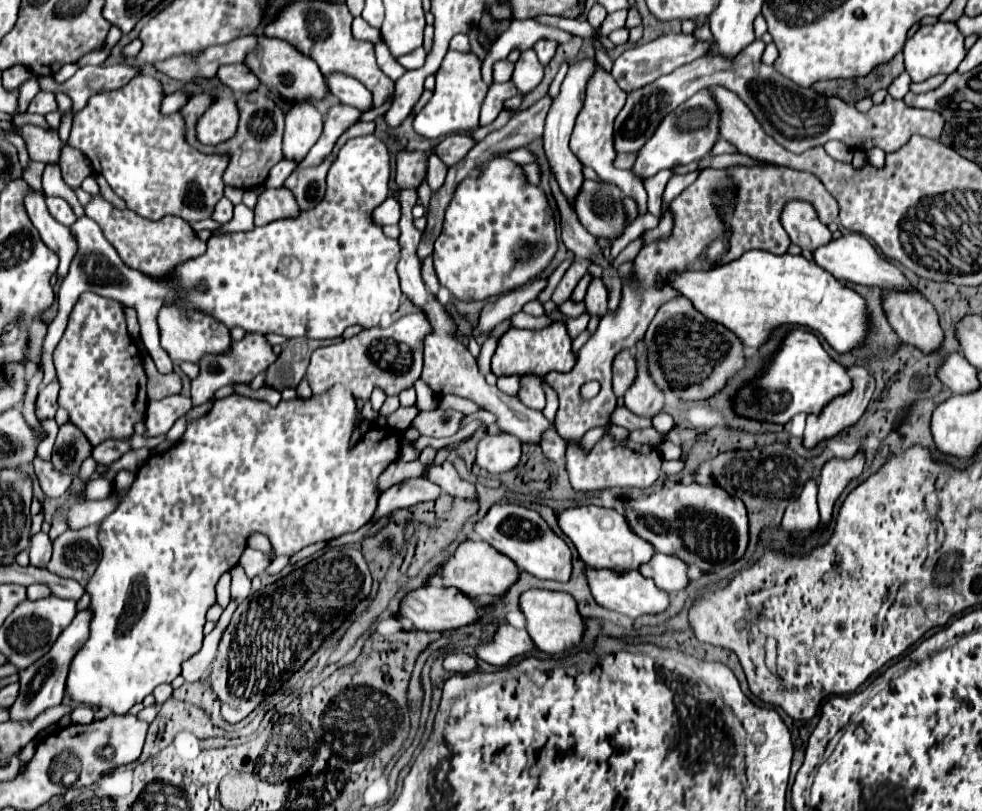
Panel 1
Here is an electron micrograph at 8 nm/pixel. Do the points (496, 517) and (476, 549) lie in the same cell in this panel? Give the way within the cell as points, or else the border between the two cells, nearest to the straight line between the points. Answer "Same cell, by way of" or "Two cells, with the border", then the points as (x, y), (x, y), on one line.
Two cells, with the border (477, 537), (488, 542), (495, 550), (511, 559), (512, 563), (519, 570)

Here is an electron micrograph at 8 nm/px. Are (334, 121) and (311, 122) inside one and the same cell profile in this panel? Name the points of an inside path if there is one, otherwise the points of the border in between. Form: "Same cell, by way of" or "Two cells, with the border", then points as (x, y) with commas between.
Two cells, with the border (300, 163), (307, 157), (309, 150), (319, 139), (323, 131), (324, 118)

